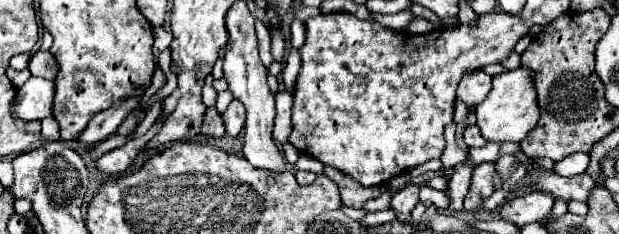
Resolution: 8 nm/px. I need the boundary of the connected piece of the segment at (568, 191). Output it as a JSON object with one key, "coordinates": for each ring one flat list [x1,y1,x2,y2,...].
{"coordinates":[[543,172,539,174,539,180,535,182,535,190,551,192,555,198,563,200,581,200,585,202,589,196,589,190,595,186,595,180,583,172,571,178,561,178,553,172]]}

